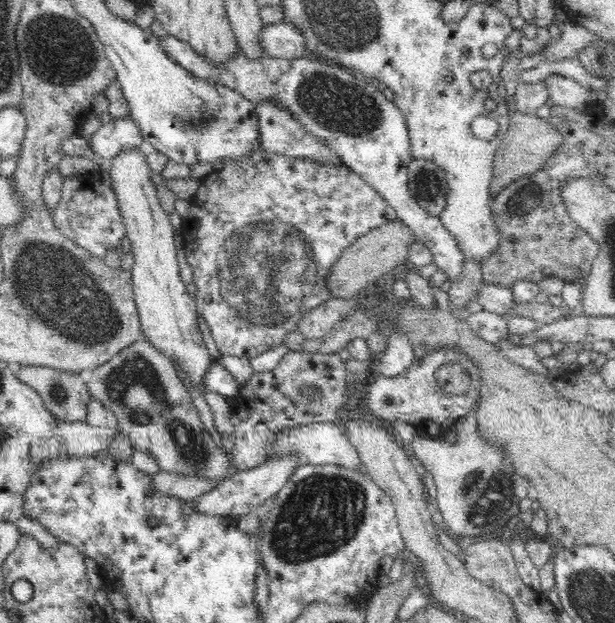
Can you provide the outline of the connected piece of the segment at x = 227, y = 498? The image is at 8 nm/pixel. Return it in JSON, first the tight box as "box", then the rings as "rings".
{"box":[193,455,301,517],"rings":[[[287,455],[281,459],[269,460],[265,464],[255,469],[236,470],[232,476],[222,479],[219,485],[215,485],[215,489],[211,489],[209,493],[195,497],[193,499],[193,508],[198,513],[209,513],[218,517],[236,517],[243,514],[249,514],[255,511],[256,507],[267,501],[269,497],[275,495],[277,491],[285,487],[285,483],[289,481],[289,477],[293,475],[293,471],[301,466],[300,459],[296,455]]]}

